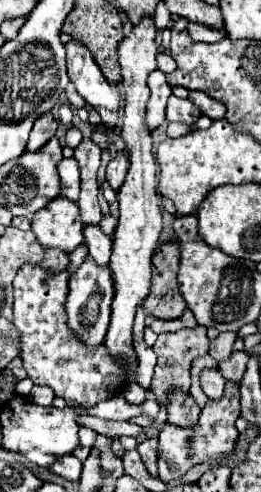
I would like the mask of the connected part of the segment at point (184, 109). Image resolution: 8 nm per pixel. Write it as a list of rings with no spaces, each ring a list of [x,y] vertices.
[[[176,96],[168,98],[166,118],[170,122],[184,122],[184,124],[194,126],[196,120],[198,120],[198,116],[200,116],[198,106],[194,106],[188,98],[176,98]]]

